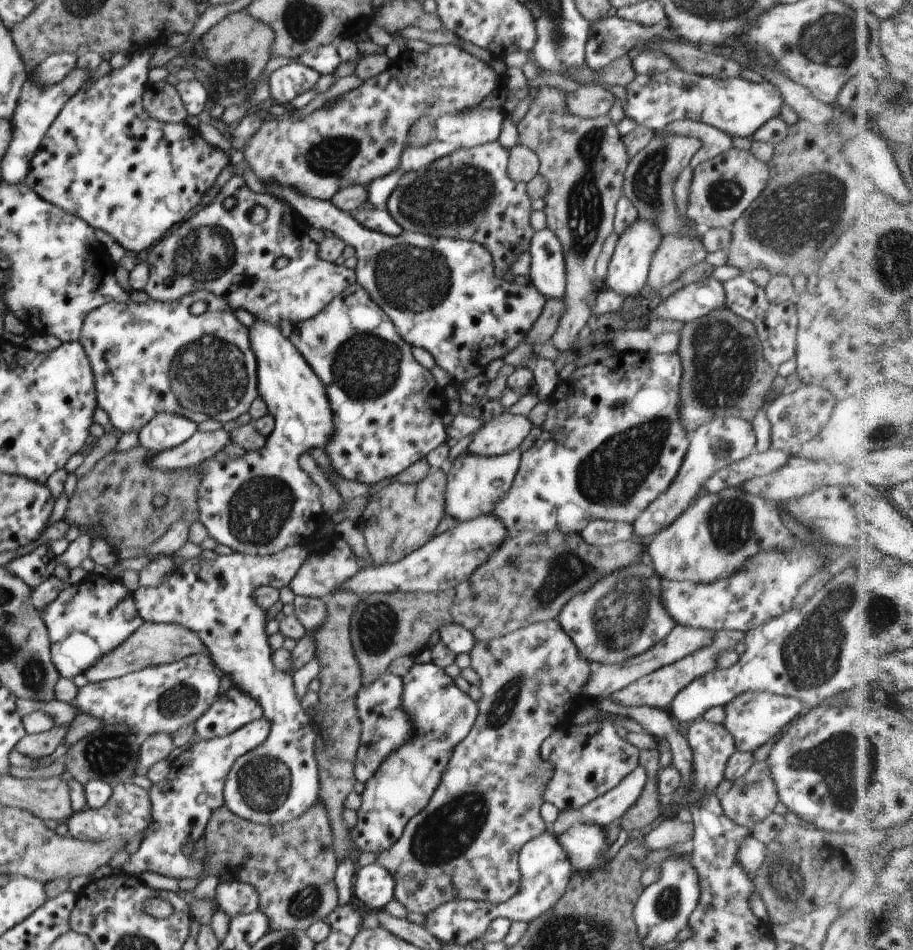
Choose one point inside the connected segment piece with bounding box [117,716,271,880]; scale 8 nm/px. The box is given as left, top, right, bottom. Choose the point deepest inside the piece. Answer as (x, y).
(181, 805)

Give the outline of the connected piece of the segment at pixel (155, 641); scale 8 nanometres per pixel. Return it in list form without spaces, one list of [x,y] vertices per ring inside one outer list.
[[[145,621],[119,647],[104,655],[95,665],[84,672],[84,675],[90,683],[102,683],[146,667],[173,663],[200,651],[209,654],[203,642],[190,629],[178,623],[151,623]]]

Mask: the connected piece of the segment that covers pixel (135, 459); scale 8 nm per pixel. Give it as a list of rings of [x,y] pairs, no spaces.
[[[140,444],[133,446],[127,451],[110,451],[101,458],[94,469],[77,481],[74,494],[69,500],[64,519],[69,525],[92,526],[96,522],[106,525],[106,540],[116,555],[124,552],[126,548],[148,548],[152,542],[162,538],[171,525],[178,521],[184,521],[189,526],[199,520],[199,506],[197,505],[197,494],[201,480],[203,479],[192,467],[181,469],[161,469],[147,465],[151,457],[159,452],[145,449]]]

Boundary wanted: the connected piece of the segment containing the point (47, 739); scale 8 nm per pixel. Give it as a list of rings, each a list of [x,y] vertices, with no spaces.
[[[62,724],[54,726],[50,730],[35,735],[26,733],[24,738],[20,739],[16,749],[24,757],[36,759],[52,754],[56,747],[61,744],[62,739],[68,734],[69,725]]]

